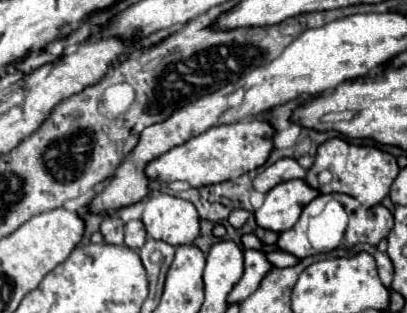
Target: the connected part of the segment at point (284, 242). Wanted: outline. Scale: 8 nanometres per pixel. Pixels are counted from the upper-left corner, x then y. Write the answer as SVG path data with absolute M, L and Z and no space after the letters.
M303 213L301 219L297 221L297 225L293 229L279 233L277 243L275 243L279 251L291 253L297 259L303 259L303 257L313 255L313 247L309 245L307 237L305 237L305 217L309 217L309 213Z

